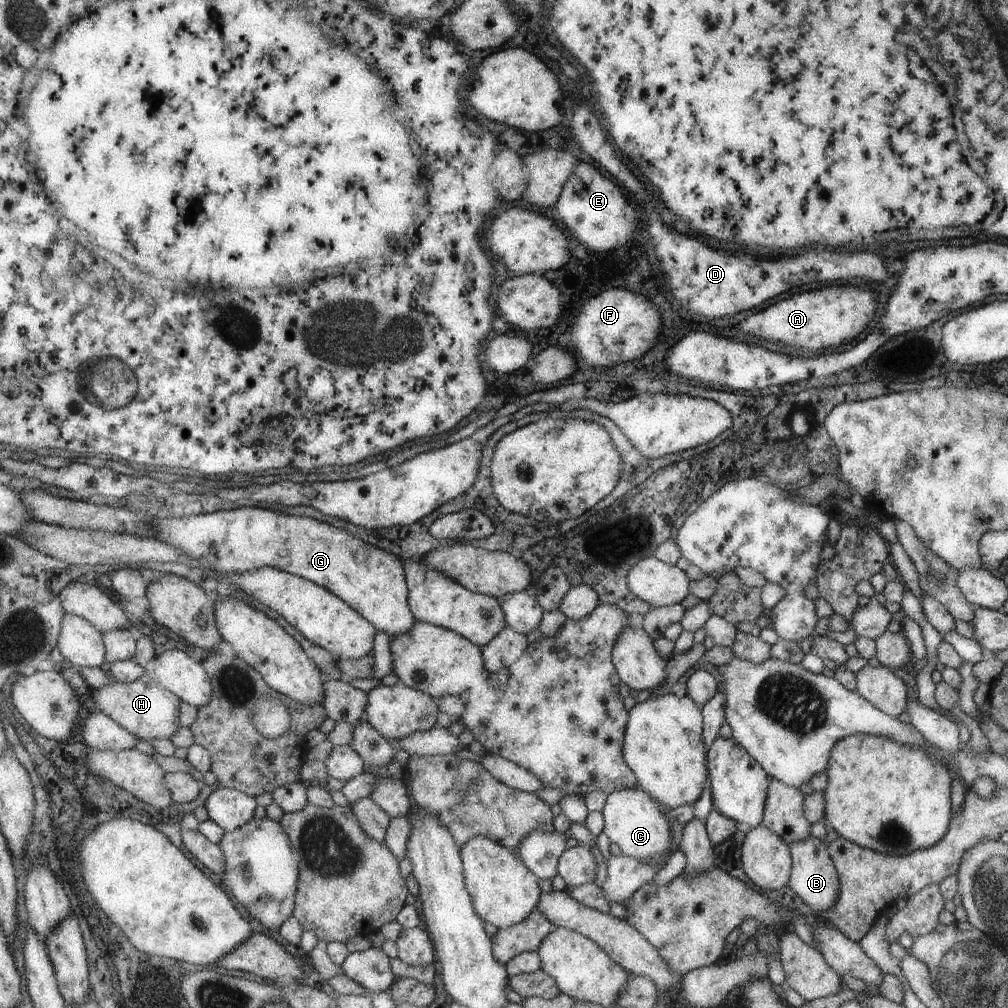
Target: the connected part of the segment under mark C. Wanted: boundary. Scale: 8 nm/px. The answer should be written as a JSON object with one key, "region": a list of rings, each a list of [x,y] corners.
{"region":[[[639,786],[610,792],[600,810],[604,822],[602,831],[610,843],[617,844],[623,855],[640,861],[661,859],[665,864],[674,851],[670,843],[668,820],[657,806],[659,803]]]}

